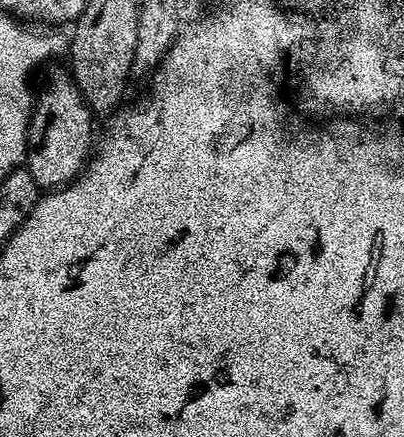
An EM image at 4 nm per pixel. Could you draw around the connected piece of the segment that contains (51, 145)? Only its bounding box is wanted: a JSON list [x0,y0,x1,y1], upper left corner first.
[24,67,96,190]

